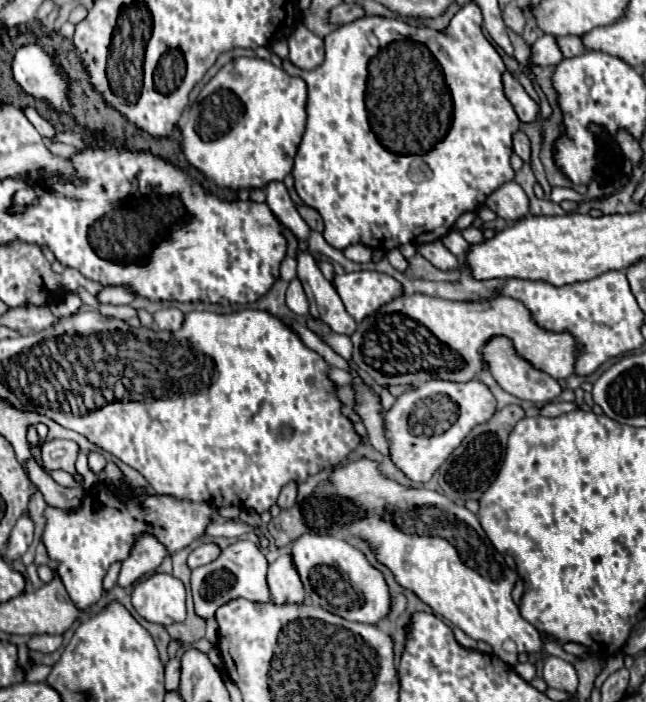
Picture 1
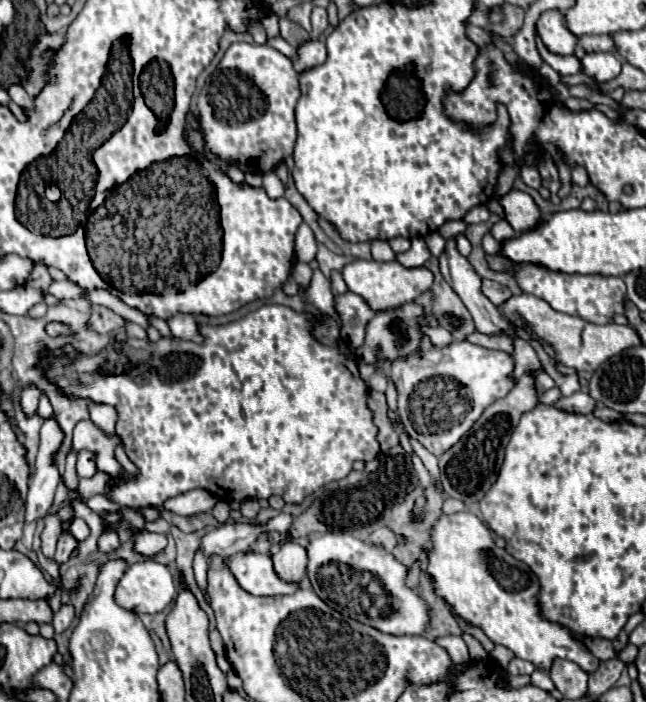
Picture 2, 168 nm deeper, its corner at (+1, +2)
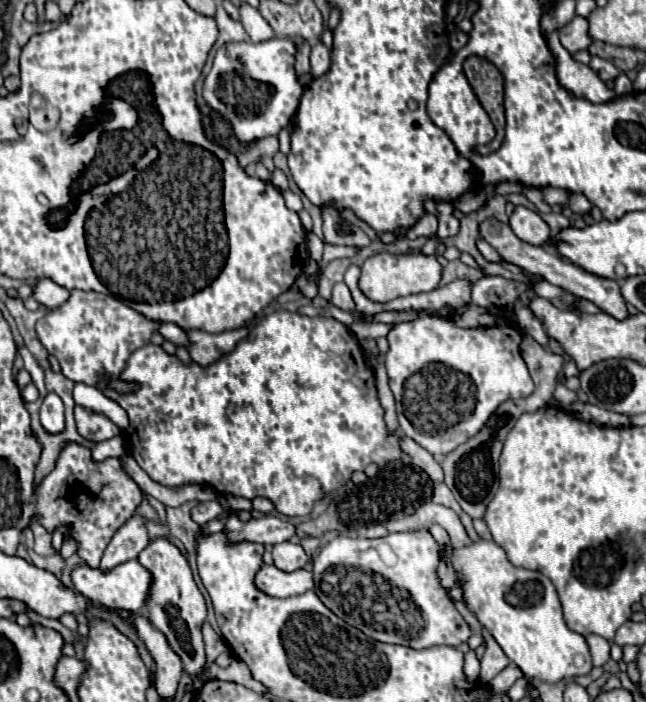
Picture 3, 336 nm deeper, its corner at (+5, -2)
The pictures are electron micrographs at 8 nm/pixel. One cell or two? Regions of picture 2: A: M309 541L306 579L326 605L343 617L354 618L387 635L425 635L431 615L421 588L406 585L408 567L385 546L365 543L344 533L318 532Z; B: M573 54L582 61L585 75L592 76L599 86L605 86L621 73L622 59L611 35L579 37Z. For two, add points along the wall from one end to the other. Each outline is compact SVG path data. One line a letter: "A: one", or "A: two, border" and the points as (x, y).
A: one
B: two, border (616, 54), (607, 51), (593, 51), (587, 52), (580, 59)

